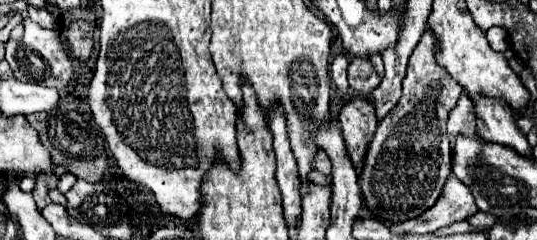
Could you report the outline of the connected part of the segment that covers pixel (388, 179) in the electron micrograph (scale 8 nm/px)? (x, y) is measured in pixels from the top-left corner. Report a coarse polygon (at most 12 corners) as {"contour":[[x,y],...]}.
{"contour":[[435,37],[415,47],[403,95],[359,175],[373,217],[401,223],[449,177],[447,117],[461,85]]}

